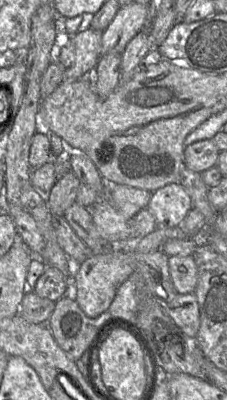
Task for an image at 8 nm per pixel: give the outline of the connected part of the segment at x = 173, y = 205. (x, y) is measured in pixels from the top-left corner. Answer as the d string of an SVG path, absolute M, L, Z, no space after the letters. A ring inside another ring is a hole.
M175 182L153 191L147 208L153 214L157 227L176 227L183 222L188 212L193 208L193 202L181 183Z

